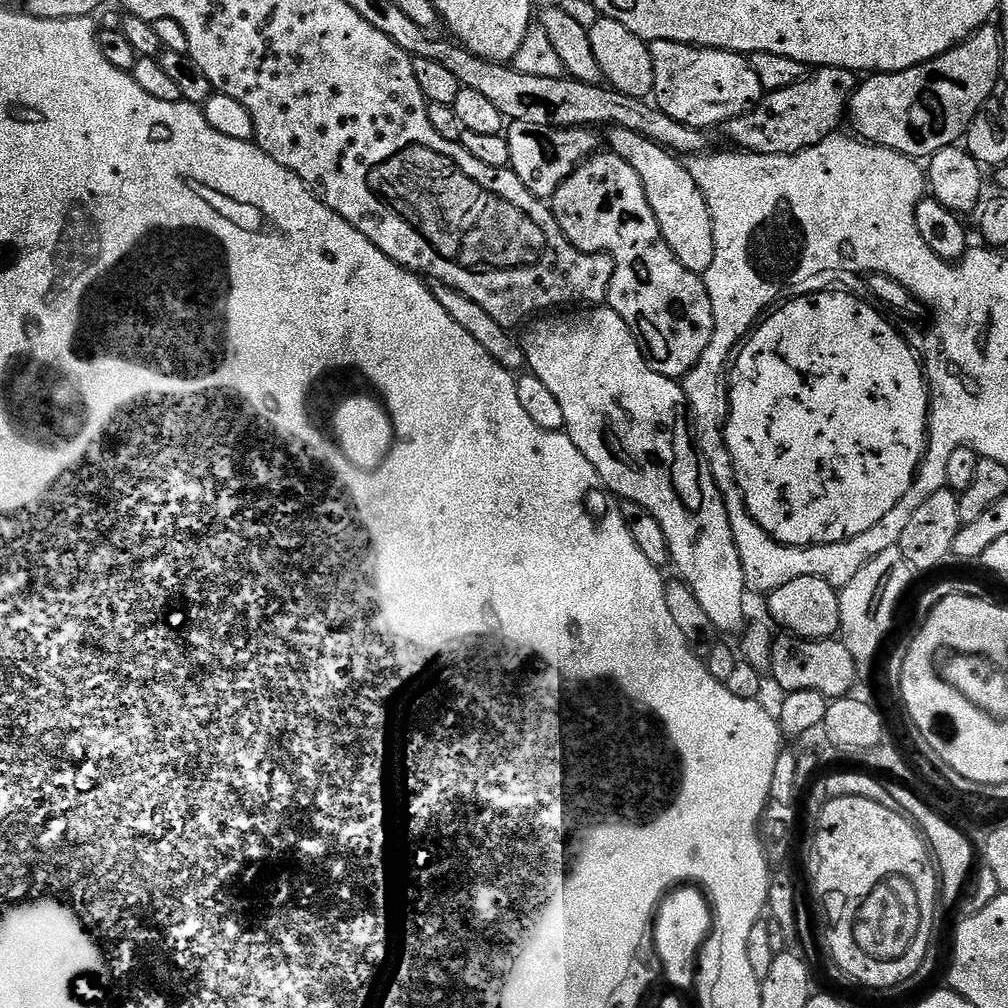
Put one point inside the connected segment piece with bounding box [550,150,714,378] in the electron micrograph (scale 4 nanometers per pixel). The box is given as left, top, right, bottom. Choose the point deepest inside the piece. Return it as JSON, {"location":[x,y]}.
{"location":[601,207]}

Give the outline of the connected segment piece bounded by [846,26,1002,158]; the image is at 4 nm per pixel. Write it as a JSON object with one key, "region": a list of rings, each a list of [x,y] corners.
{"region":[[[985,26],[930,62],[922,62],[910,70],[882,72],[861,79],[848,103],[846,120],[852,123],[851,131],[861,140],[889,148],[903,156],[930,158],[938,150],[953,147],[959,141],[956,139],[967,133],[973,118],[993,99],[992,91],[1001,80],[1000,30],[996,26]]]}

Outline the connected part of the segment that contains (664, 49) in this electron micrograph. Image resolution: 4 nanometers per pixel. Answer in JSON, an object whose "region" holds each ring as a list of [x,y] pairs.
{"region":[[[665,40],[651,41],[648,49],[654,62],[654,103],[670,114],[674,122],[682,122],[691,128],[713,130],[749,112],[766,95],[747,55],[717,48],[695,48],[693,44]]]}

